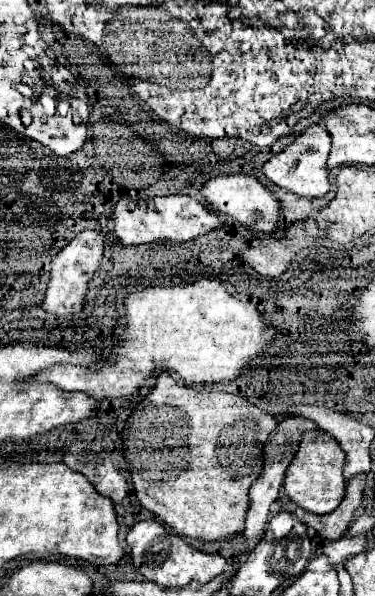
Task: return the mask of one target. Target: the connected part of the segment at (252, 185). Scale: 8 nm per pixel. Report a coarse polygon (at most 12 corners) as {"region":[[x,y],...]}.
{"region":[[218,175],[200,191],[212,211],[274,233],[280,201],[254,175]]}

